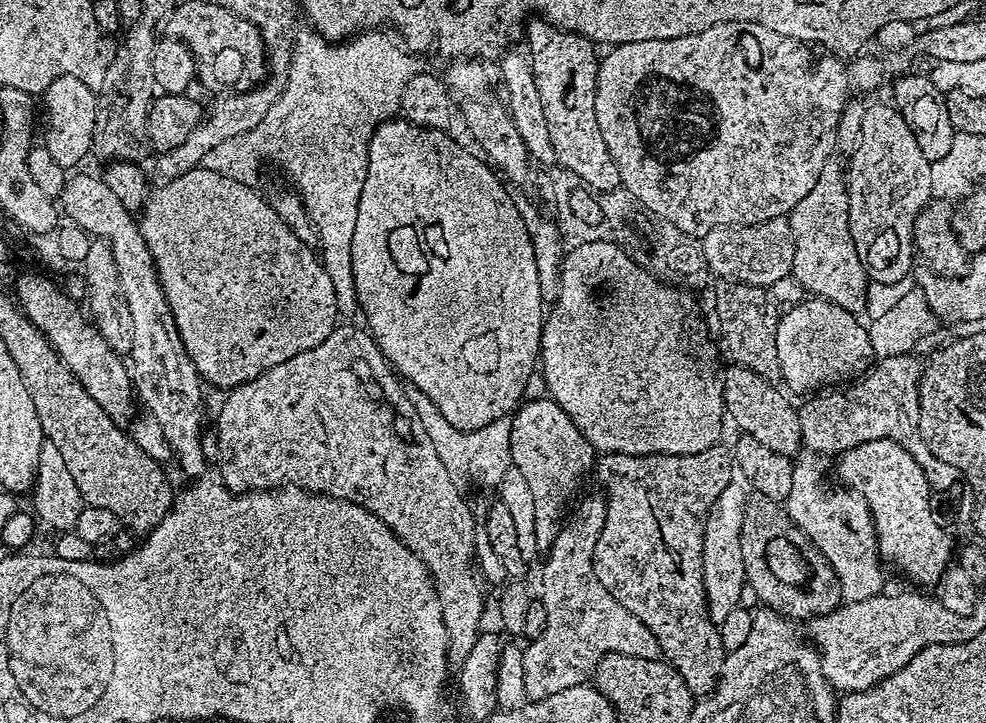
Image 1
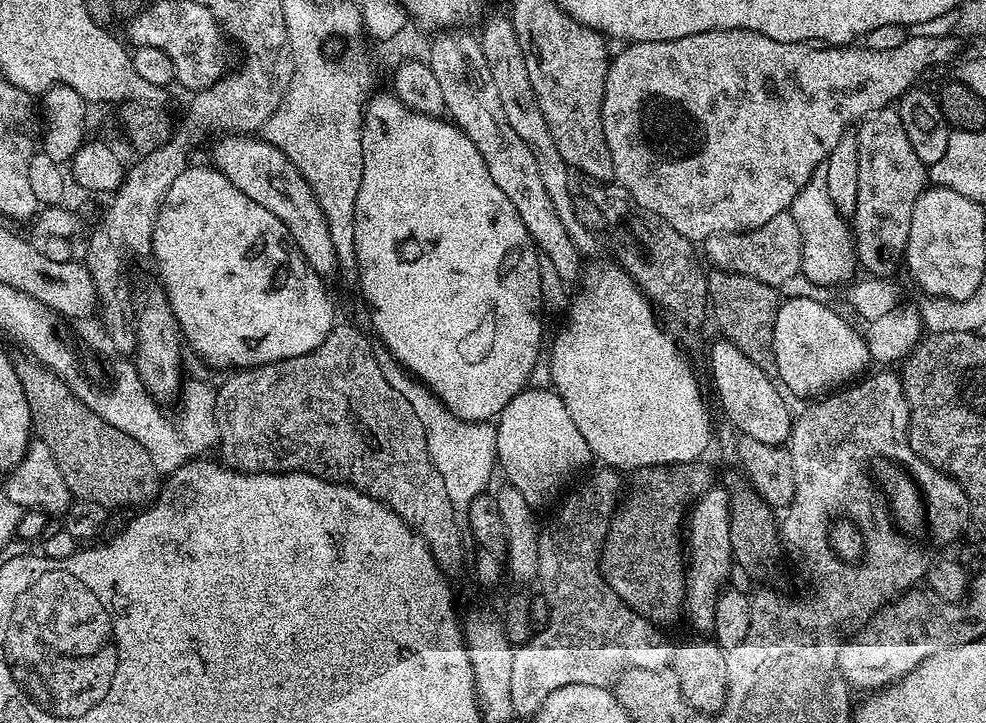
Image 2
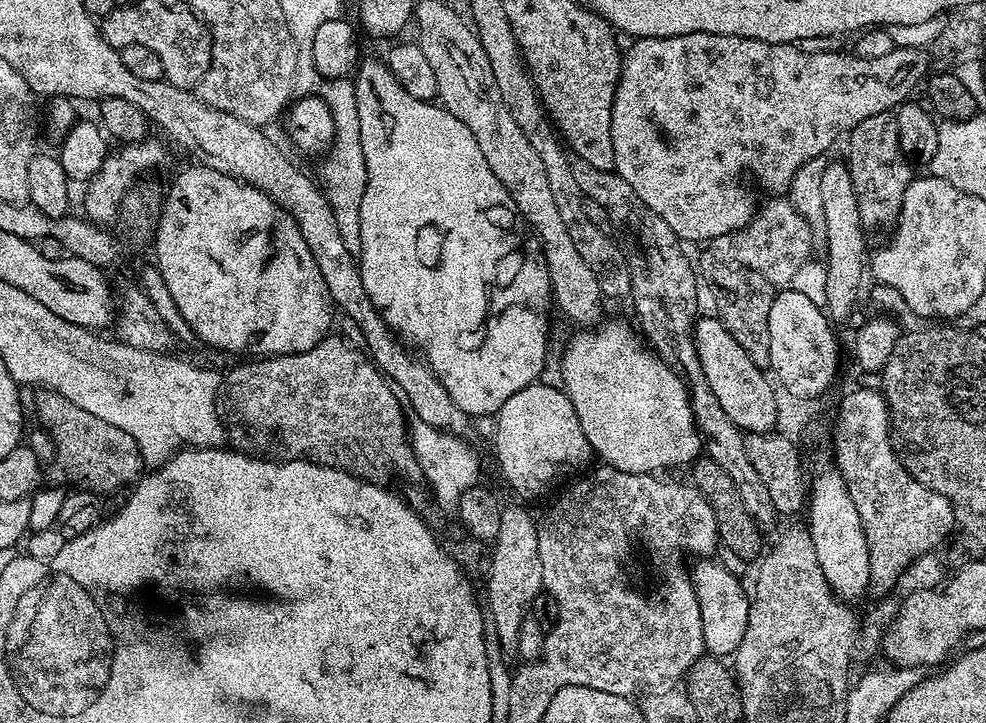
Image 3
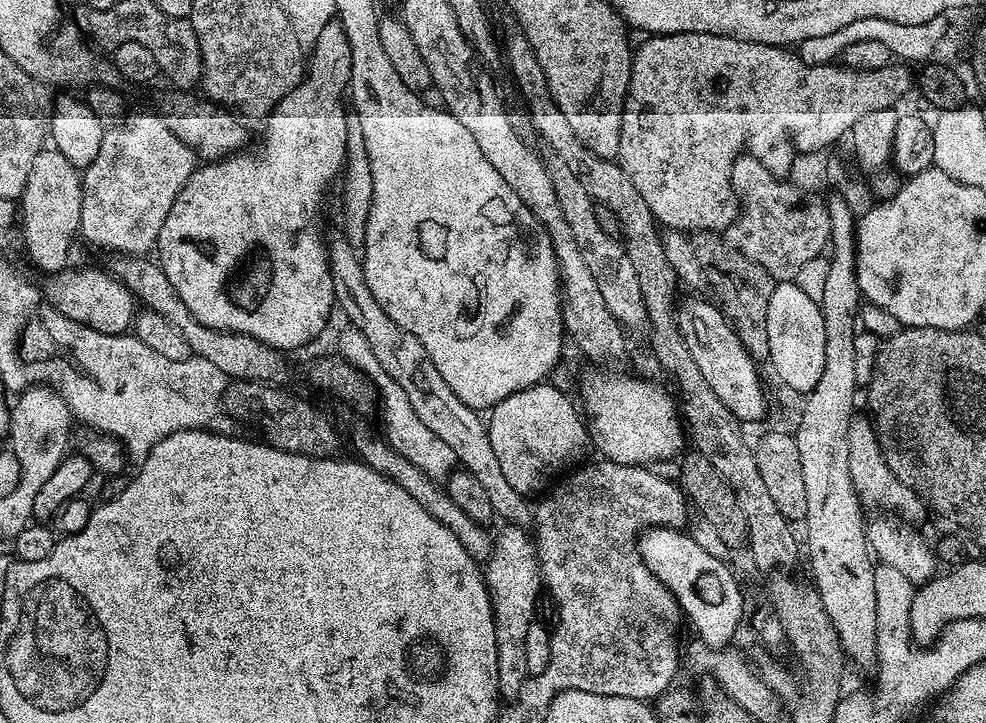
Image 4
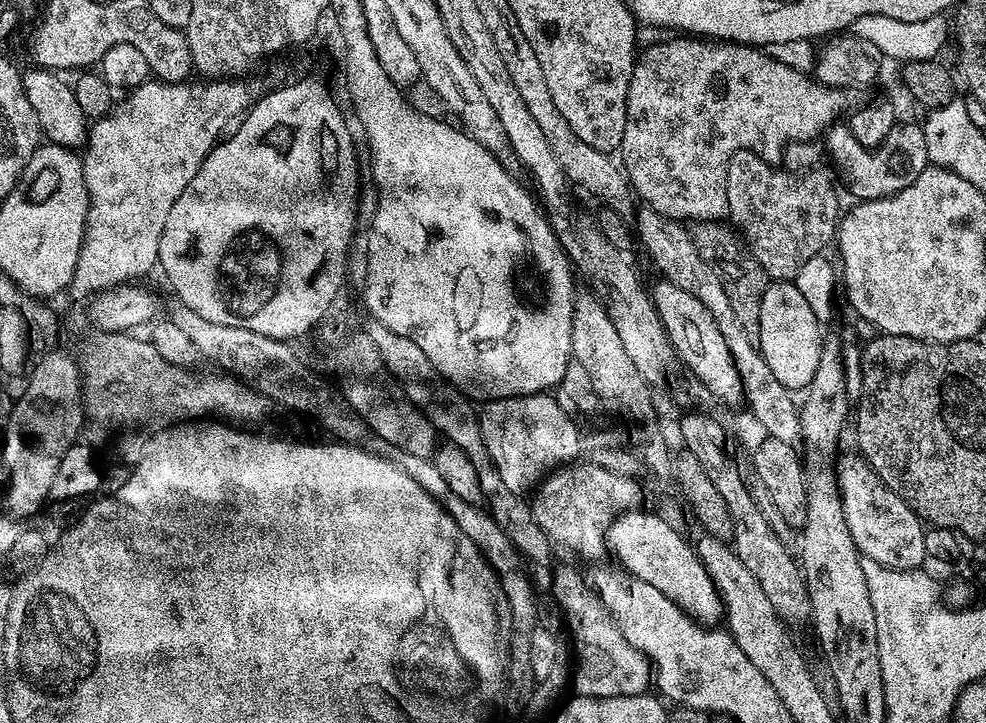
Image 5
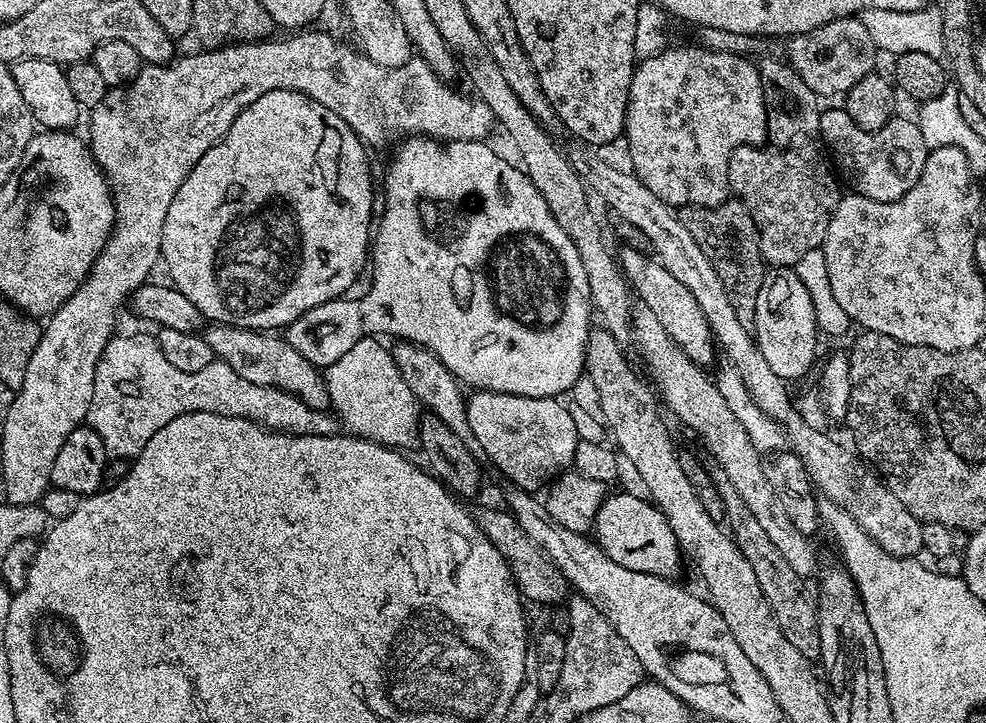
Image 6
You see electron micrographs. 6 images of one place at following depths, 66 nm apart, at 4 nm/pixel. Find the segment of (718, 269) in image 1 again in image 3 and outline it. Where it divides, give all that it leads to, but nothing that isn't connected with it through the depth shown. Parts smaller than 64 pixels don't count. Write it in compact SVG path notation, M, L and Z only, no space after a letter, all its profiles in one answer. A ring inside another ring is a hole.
M772 198L769 204L759 205L751 222L737 232L719 236L714 242L716 255L733 260L750 270L758 270L762 278L777 286L791 285L795 272L813 259L813 225L792 205L791 199Z

